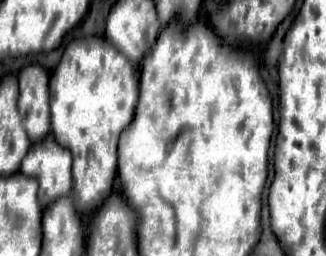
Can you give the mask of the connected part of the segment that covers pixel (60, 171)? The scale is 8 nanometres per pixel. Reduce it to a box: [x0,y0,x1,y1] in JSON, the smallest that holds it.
[20,134,72,208]

